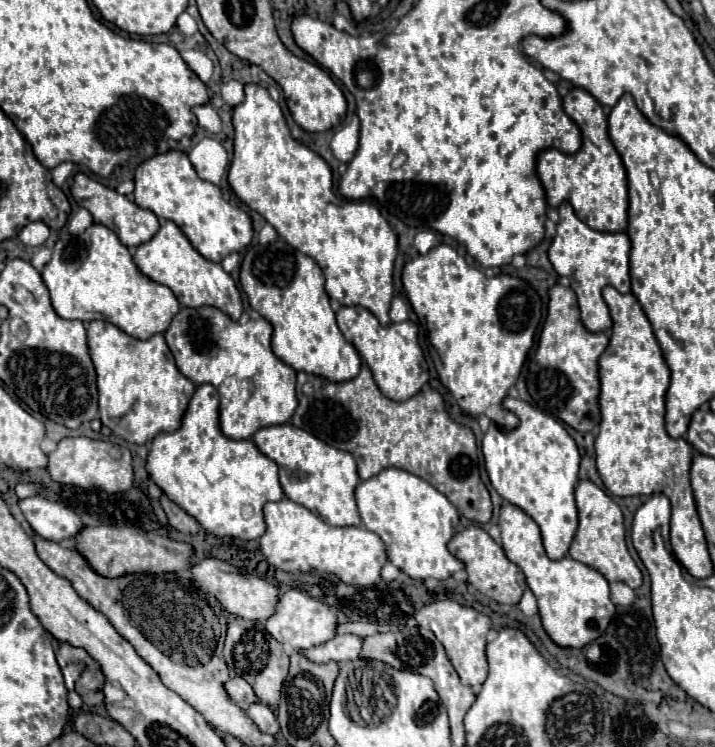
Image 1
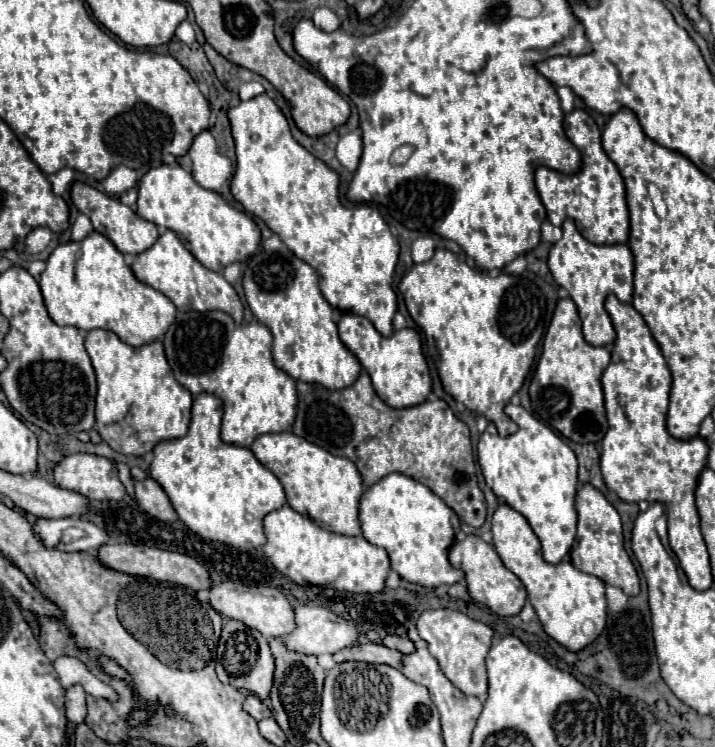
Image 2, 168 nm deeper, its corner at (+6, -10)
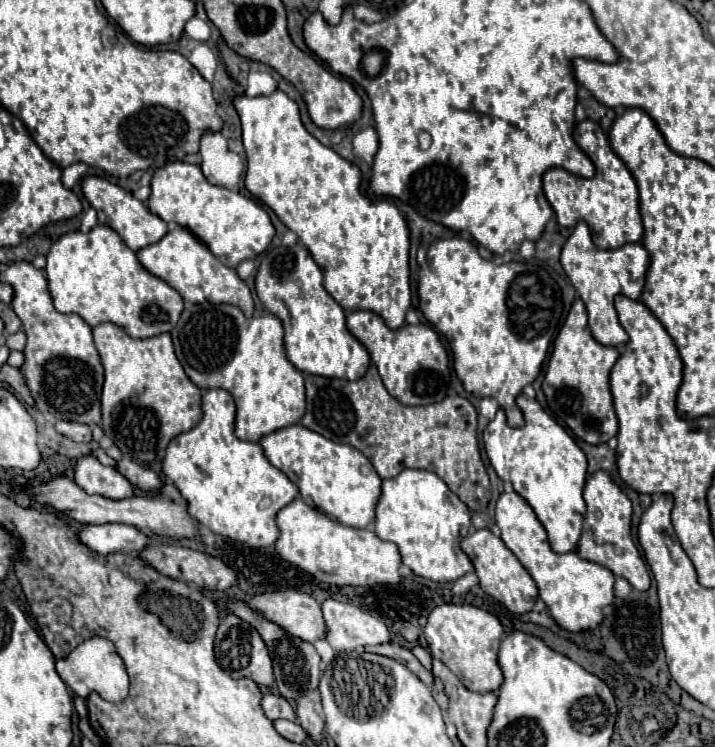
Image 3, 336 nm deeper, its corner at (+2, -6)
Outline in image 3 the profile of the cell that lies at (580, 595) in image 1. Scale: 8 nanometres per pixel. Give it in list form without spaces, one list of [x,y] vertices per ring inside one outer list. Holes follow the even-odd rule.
[[[502,492],[496,504],[496,524],[500,528],[502,542],[516,554],[522,566],[530,572],[538,584],[540,598],[546,602],[552,618],[570,632],[590,630],[602,622],[602,608],[614,600],[614,574],[590,560],[580,558],[576,552],[556,554],[550,544],[544,526],[534,514],[532,506],[516,492]]]

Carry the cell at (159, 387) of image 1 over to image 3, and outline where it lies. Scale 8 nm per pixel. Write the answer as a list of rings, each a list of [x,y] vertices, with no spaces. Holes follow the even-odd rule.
[[[106,322],[94,328],[94,344],[106,374],[102,390],[102,430],[124,456],[152,462],[158,452],[166,450],[174,436],[188,432],[200,422],[200,388],[188,380],[178,362],[170,334],[134,340],[120,326]]]

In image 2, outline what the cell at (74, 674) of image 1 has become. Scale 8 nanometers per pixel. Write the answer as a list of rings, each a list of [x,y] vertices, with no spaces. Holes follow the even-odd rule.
[[[68,656],[58,658],[54,662],[54,668],[56,668],[58,676],[60,676],[60,684],[62,684],[64,690],[68,690],[74,684],[80,684],[86,690],[86,694],[92,694],[96,698],[108,698],[108,700],[118,698],[116,692],[110,686],[102,684],[96,676],[92,676],[88,672],[88,668],[78,658],[68,658]]]

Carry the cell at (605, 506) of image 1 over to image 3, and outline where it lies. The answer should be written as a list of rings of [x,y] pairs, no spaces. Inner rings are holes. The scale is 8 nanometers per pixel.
[[[598,470],[592,474],[584,486],[584,500],[588,506],[588,514],[584,520],[582,536],[576,546],[576,554],[584,560],[596,562],[614,572],[614,576],[626,578],[634,590],[648,590],[650,576],[646,564],[632,540],[630,522],[632,522],[632,502],[630,498],[612,482],[606,470]]]

